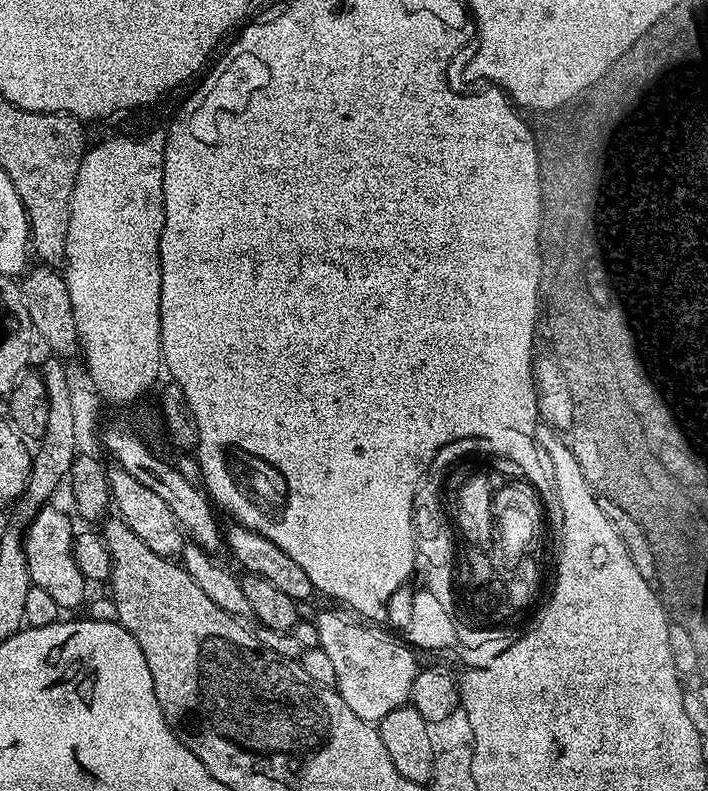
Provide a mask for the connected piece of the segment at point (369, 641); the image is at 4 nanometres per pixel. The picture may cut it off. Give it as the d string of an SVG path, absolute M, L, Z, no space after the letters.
M321 611L314 620L320 639L319 647L326 650L330 663L334 665L334 687L342 702L346 702L346 706L350 706L350 710L354 710L358 718L378 722L386 718L390 710L398 710L409 703L418 671L417 653L407 643L404 645L390 633L383 632L380 626L369 626L352 620L347 620L336 612Z

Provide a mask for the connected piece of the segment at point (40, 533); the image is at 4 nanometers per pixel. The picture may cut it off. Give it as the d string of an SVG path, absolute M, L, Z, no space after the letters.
M47 506L40 510L36 517L26 528L24 536L24 548L26 560L29 562L29 578L33 585L42 587L57 602L60 610L76 608L83 605L84 587L86 581L82 570L78 570L78 562L74 562L72 553L72 537L74 527L68 521L64 512L59 512L53 506Z

